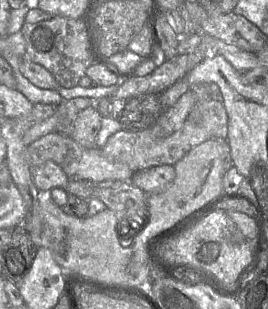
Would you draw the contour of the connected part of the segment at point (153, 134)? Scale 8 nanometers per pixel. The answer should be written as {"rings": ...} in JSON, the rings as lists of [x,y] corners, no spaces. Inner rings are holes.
{"rings":[[[213,99],[200,103],[201,120],[199,123],[185,121],[184,125],[169,136],[164,136],[164,131],[157,122],[148,128],[131,131],[122,129],[109,137],[106,144],[101,148],[107,157],[112,157],[127,164],[133,171],[141,171],[158,165],[173,165],[181,160],[192,148],[209,139],[226,139],[228,136],[228,115],[222,101]]]}

